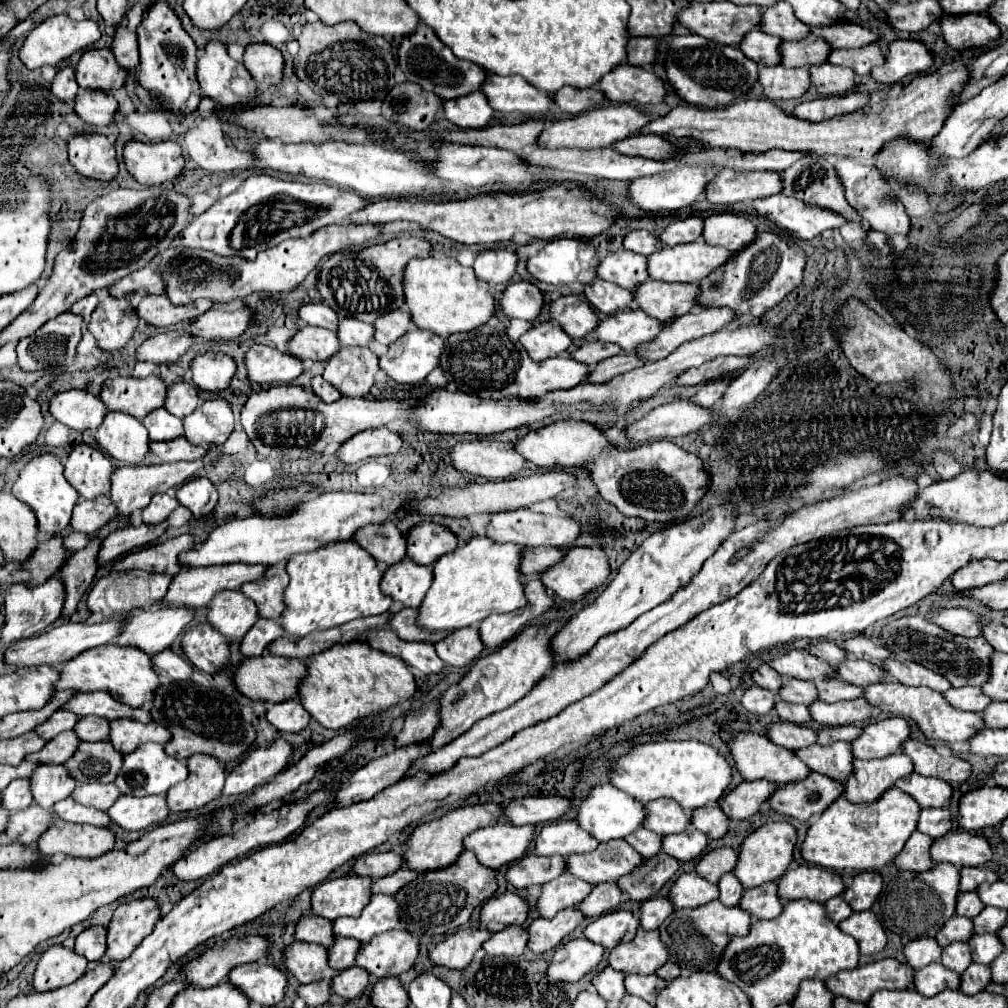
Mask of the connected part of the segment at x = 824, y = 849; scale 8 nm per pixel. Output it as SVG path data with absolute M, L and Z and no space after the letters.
M890 788L878 802L850 804L840 796L808 830L802 844L804 860L832 870L877 871L890 864L916 830L920 806L900 788Z

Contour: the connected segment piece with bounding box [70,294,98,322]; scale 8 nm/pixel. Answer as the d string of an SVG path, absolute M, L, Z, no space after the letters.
M90 294L90 296L82 298L82 300L78 300L78 302L70 308L70 312L76 312L78 316L82 316L82 318L88 322L88 320L90 320L90 314L92 314L94 308L96 308L96 304L98 304L96 294Z

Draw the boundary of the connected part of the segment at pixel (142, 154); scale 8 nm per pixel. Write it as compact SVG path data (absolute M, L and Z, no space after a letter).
M128 142L124 148L128 172L144 186L160 186L172 182L184 170L182 148L176 142Z

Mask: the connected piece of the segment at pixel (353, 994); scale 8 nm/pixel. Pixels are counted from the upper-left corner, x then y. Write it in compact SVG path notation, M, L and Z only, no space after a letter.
M352 966L344 972L340 972L334 980L332 980L332 990L348 1000L352 998L358 998L366 986L370 984L370 974L364 970L364 968L358 968L358 966Z

